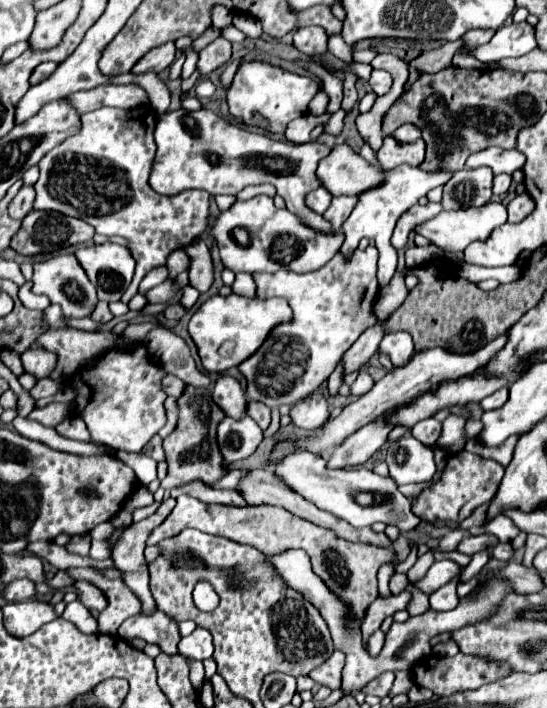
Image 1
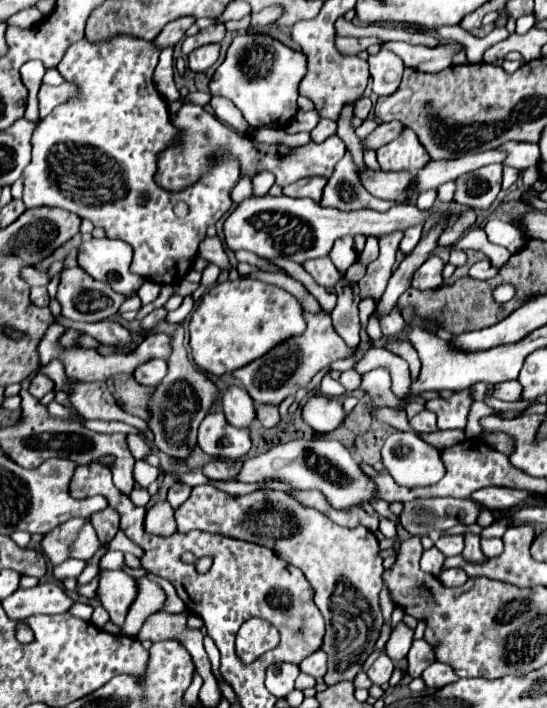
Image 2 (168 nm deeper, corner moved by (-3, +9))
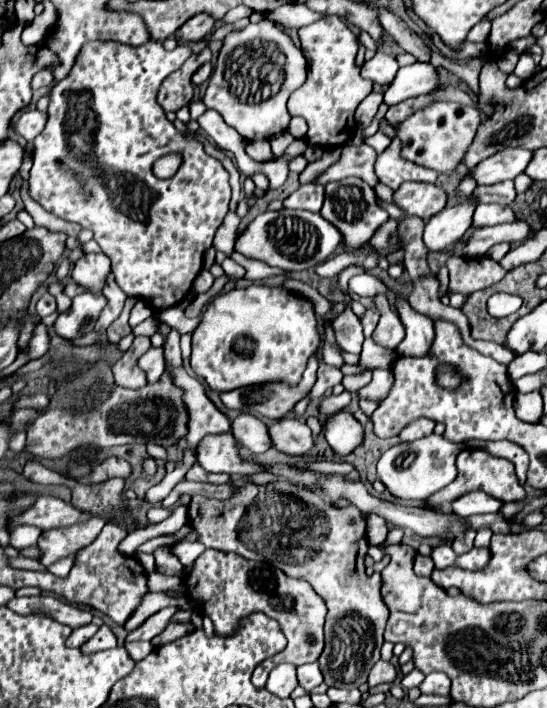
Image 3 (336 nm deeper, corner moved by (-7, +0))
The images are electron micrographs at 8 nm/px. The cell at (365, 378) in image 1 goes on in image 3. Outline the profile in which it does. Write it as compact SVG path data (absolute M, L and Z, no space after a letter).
M344 390L344 392L338 394L338 396L328 396L328 398L324 398L322 404L320 404L320 410L322 410L326 416L332 416L332 414L344 410L344 408L350 404L350 400L352 400L352 394L350 394L348 390Z

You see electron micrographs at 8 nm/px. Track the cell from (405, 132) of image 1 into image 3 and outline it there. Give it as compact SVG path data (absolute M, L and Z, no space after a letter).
M368 144L344 146L340 160L336 164L332 164L316 182L328 184L328 182L334 182L334 180L356 176L356 178L362 178L366 184L370 184L374 188L376 182L378 182L376 174L374 174L376 156L378 156L378 152Z

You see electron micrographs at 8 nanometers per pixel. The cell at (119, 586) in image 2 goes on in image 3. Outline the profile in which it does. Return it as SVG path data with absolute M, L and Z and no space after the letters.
M148 592L148 596L144 596L144 600L140 600L140 608L136 608L136 612L132 612L132 616L126 620L124 628L126 632L132 632L136 626L140 626L148 616L156 614L158 610L166 608L166 606L180 606L180 608L192 608L190 600L186 596L180 598L170 598L168 594L154 594Z

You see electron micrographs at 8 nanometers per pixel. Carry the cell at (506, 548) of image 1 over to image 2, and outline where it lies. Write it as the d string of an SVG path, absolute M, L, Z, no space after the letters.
M480 539L480 549L484 555L496 557L504 549L504 543L502 543L502 539Z

